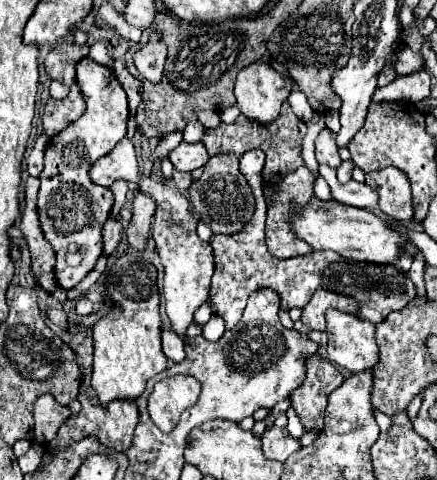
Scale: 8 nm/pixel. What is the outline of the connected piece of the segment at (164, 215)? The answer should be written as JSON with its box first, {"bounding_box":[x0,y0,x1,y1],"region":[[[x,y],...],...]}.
{"bounding_box":[139,177,213,337],"region":[[[139,177],[139,187],[149,197],[155,199],[157,209],[153,215],[153,231],[151,237],[157,243],[161,263],[165,267],[165,287],[163,297],[167,301],[167,317],[171,319],[171,327],[179,337],[185,337],[187,327],[193,323],[195,311],[209,299],[209,283],[213,277],[213,249],[209,243],[203,243],[195,233],[197,219],[189,211],[189,201],[169,185],[163,185],[153,179]]]}

